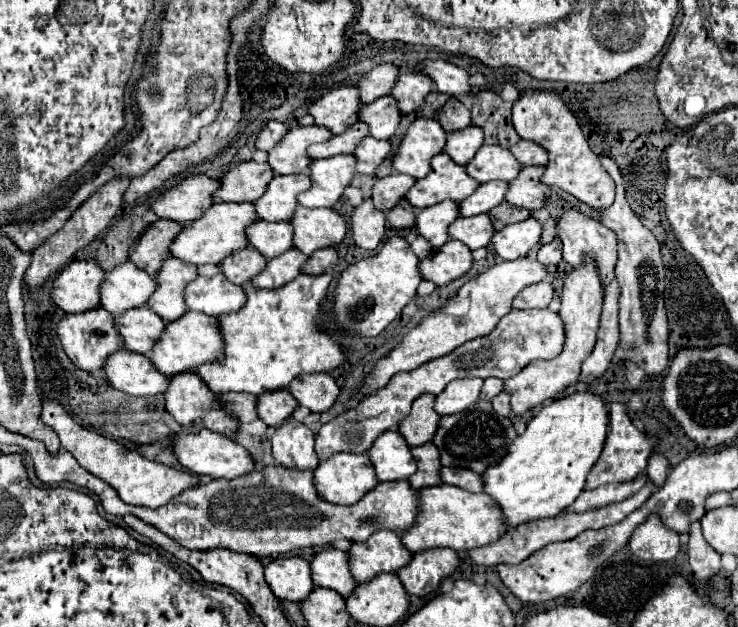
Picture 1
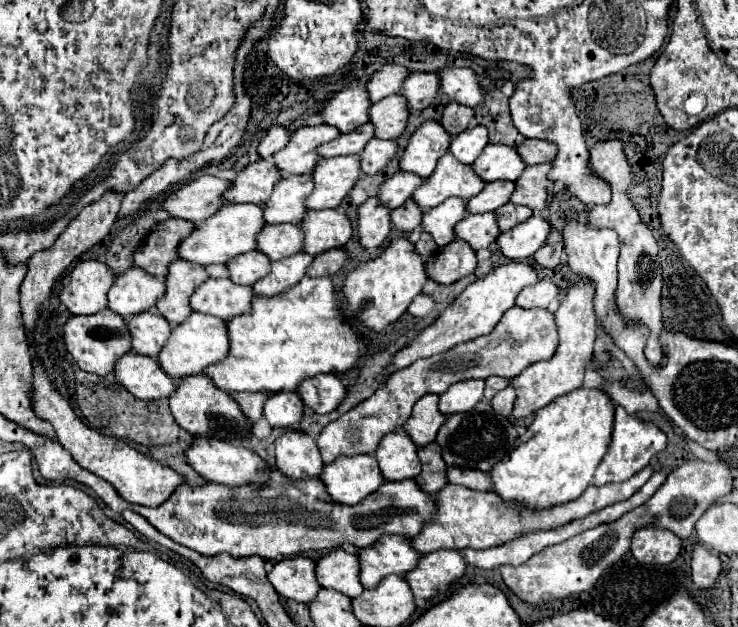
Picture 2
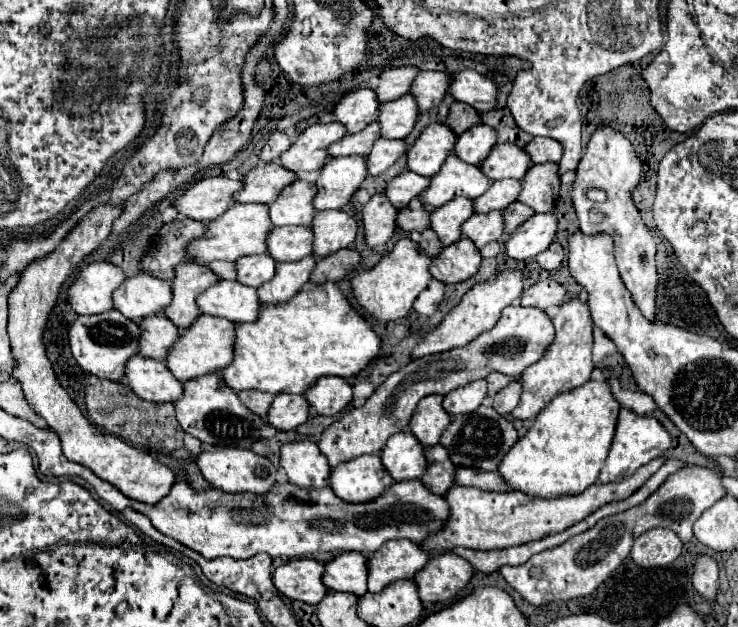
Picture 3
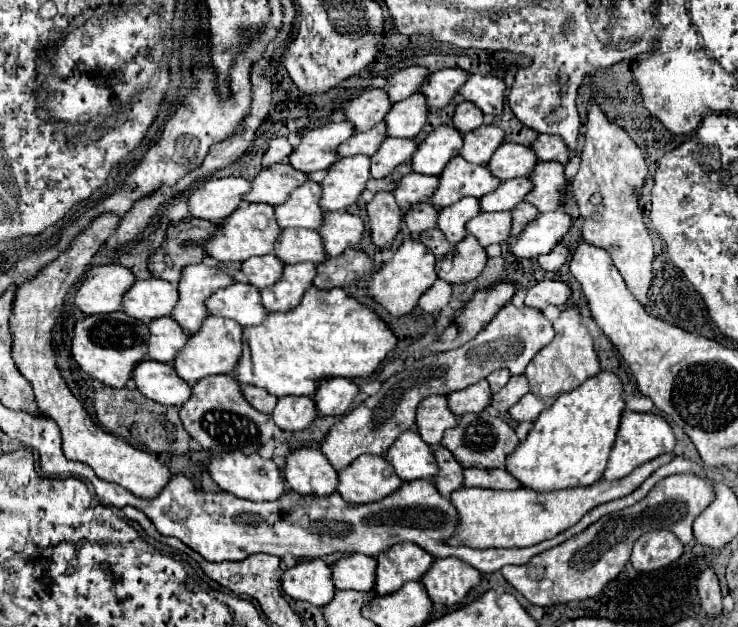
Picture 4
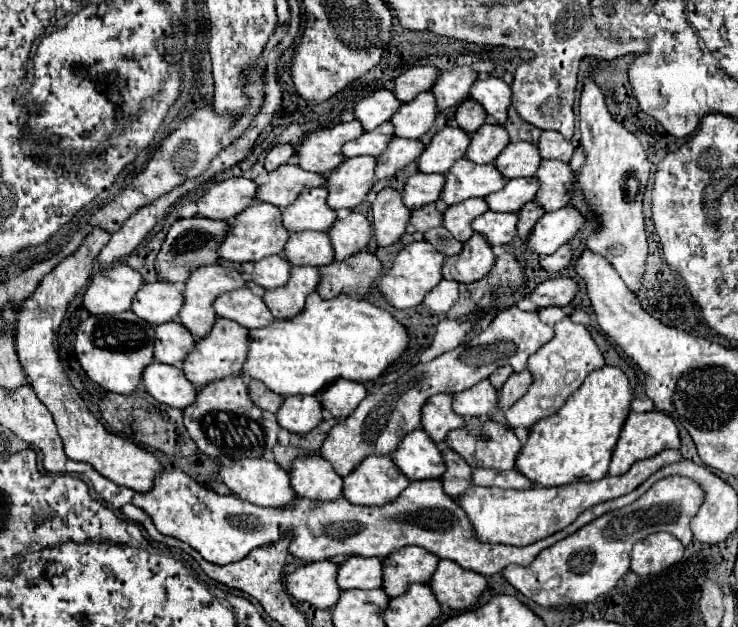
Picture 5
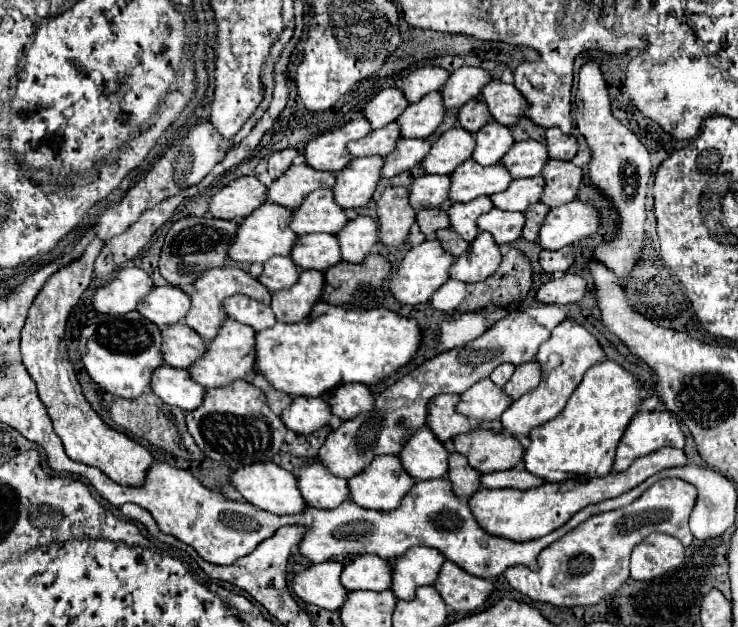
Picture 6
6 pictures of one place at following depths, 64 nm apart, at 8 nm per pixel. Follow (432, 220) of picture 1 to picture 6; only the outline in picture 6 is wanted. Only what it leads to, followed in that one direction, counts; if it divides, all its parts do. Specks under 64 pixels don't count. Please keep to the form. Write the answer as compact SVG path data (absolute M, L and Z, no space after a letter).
M478 196L476 200L472 202L466 202L466 204L452 204L448 208L448 218L450 218L450 228L460 236L464 238L466 242L472 242L474 236L478 234L478 226L476 226L476 220L478 216L490 212L494 206L492 206L492 200L488 196Z

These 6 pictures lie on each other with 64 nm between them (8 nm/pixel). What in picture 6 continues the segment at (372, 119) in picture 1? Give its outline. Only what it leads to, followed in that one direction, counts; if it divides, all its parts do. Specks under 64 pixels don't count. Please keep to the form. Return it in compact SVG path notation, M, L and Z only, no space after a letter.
M430 92L422 100L410 104L402 116L398 116L402 138L428 138L444 118L444 106L440 92Z

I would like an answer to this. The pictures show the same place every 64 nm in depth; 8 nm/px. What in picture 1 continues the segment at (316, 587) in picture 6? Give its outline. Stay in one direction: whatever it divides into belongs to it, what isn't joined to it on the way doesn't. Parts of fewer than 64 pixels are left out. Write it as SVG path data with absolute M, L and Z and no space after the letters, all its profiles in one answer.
M282 556L264 566L270 590L278 600L302 602L314 588L310 578L310 564L300 556Z

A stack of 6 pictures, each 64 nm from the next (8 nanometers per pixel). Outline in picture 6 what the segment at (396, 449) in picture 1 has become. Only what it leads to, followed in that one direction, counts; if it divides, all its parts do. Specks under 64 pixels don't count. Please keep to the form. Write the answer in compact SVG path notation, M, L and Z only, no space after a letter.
M426 426L404 444L398 458L414 480L444 478L448 472L448 452Z

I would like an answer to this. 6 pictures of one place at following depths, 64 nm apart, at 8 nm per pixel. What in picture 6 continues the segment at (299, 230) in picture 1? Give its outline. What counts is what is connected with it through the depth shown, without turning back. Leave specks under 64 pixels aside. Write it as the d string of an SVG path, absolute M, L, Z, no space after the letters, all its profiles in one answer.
M356 216L336 234L342 260L360 264L378 244L378 226L370 216Z

